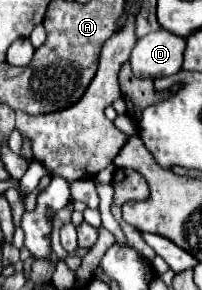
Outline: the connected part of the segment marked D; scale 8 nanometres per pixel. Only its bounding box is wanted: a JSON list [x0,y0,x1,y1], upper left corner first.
[131,30,185,78]

